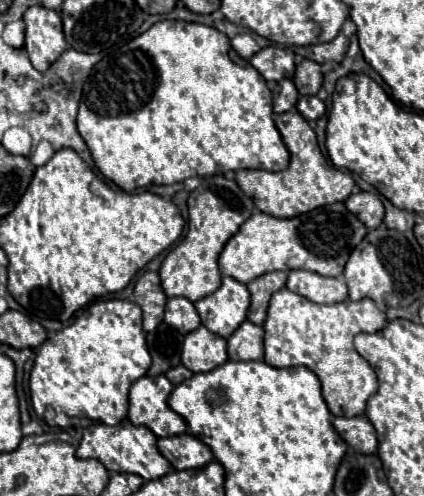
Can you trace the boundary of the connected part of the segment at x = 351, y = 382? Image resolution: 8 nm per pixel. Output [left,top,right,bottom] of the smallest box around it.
[265,287,387,417]

